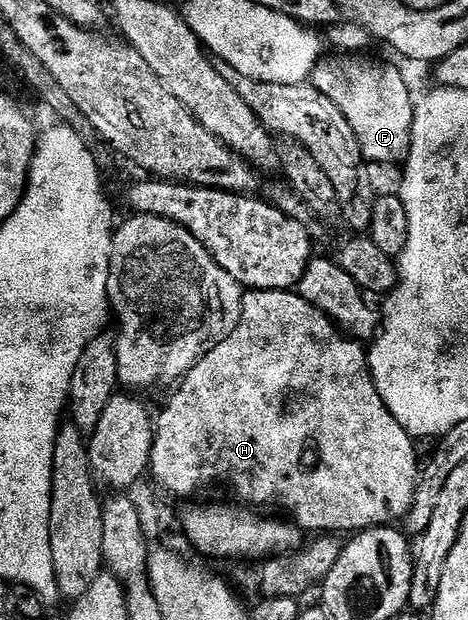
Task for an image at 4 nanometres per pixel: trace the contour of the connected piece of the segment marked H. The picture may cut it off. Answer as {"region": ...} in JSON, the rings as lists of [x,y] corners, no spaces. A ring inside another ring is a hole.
{"region":[[[248,289],[243,296],[243,318],[235,331],[224,342],[207,351],[199,363],[183,375],[177,389],[179,391],[168,400],[163,415],[160,418],[158,416],[157,425],[154,427],[155,441],[152,444],[149,474],[160,491],[168,490],[179,498],[187,498],[206,486],[227,482],[228,488],[240,498],[236,498],[240,503],[251,508],[276,506],[279,510],[288,510],[291,513],[288,514],[290,521],[304,532],[358,532],[398,523],[395,522],[398,518],[399,521],[406,519],[421,473],[421,458],[419,462],[415,455],[416,439],[412,438],[405,428],[401,428],[401,424],[397,424],[393,412],[389,412],[385,400],[381,400],[371,372],[367,369],[367,350],[364,343],[356,342],[340,333],[326,314],[309,304],[299,293],[291,290]]]}

